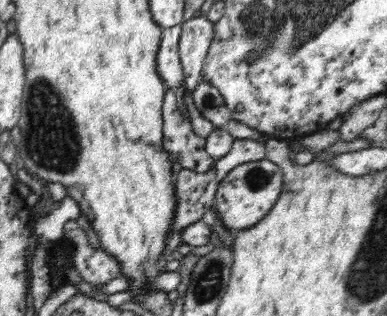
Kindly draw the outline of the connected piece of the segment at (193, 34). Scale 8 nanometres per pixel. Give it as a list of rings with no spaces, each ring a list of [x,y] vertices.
[[[202,16],[181,23],[177,46],[185,92],[192,93],[199,85],[202,64],[214,37],[214,27],[214,23]]]

